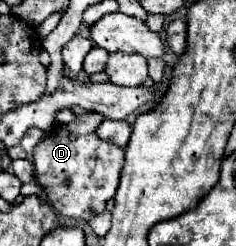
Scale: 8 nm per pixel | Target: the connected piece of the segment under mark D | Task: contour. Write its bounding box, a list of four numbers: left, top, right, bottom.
[33,113,125,219]

